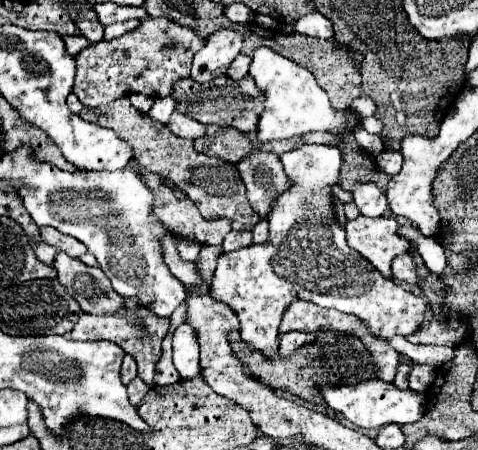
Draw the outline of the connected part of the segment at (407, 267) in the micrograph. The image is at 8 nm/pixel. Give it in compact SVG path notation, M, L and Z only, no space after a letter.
M402 254L400 258L396 258L392 262L392 274L394 278L400 278L400 280L406 280L410 284L416 284L418 282L418 276L416 276L416 266L414 266L414 260L410 254Z

